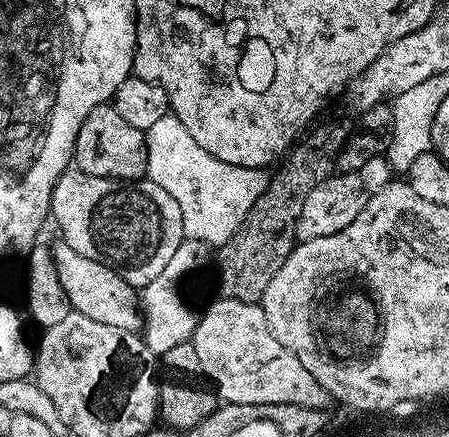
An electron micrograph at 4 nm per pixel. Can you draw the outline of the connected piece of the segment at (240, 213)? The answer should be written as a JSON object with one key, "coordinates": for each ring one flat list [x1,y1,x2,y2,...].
{"coordinates":[[166,112,156,124,145,131,148,148,149,181,156,183,176,204,180,204,182,232,187,239,204,242,207,247,219,248,238,229,248,216,249,209,266,190,268,174,262,168,244,168,216,160,180,124,173,113]]}

